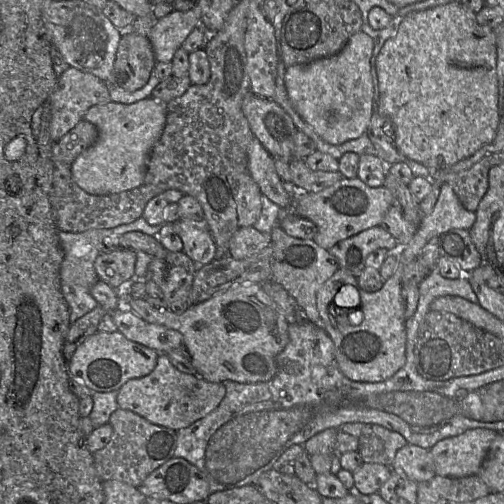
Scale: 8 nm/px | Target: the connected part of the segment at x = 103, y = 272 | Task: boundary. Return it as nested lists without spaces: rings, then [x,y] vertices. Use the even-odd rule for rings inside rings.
[[[131,248],[100,253],[94,267],[99,279],[114,289],[124,289],[135,279],[136,251]]]

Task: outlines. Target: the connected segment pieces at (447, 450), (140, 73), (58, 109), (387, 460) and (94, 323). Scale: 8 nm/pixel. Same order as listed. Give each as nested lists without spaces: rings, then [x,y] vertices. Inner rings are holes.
[[[474,428],[443,439],[429,449],[437,476],[462,478],[477,475],[498,432]]]
[[[126,30],[122,33],[119,41],[111,76],[105,82],[110,82],[115,87],[127,92],[137,91],[146,85],[156,63],[149,38],[132,30]]]
[[[70,66],[58,77],[50,99],[50,136],[53,142],[59,141],[75,127],[91,106],[110,101],[109,90],[104,81],[91,73]]]
[[[365,424],[358,437],[358,452],[365,463],[391,466],[397,451],[408,443],[398,432],[378,424]]]
[[[98,304],[94,309],[70,324],[63,344],[63,356],[67,362],[76,348],[89,336],[98,331],[99,322],[107,312]]]

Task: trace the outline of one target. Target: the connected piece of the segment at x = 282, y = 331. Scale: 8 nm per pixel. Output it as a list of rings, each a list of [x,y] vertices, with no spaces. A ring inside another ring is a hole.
[[[260,283],[231,286],[204,302],[190,306],[183,313],[156,308],[145,298],[126,299],[122,307],[132,310],[147,322],[180,332],[197,375],[212,383],[271,380],[277,371],[276,357],[289,339],[289,323]]]

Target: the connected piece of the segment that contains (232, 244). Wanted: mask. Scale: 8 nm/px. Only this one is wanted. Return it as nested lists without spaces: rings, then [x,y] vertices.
[[[253,226],[239,228],[228,244],[228,255],[234,259],[249,258],[268,245],[271,245],[271,233],[263,233]]]

